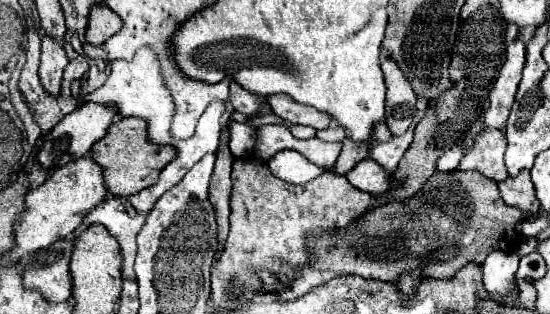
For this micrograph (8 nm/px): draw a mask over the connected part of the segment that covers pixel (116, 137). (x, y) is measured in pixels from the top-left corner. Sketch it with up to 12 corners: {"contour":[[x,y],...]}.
{"contour":[[121,118],[91,148],[107,192],[131,196],[175,158]]}

